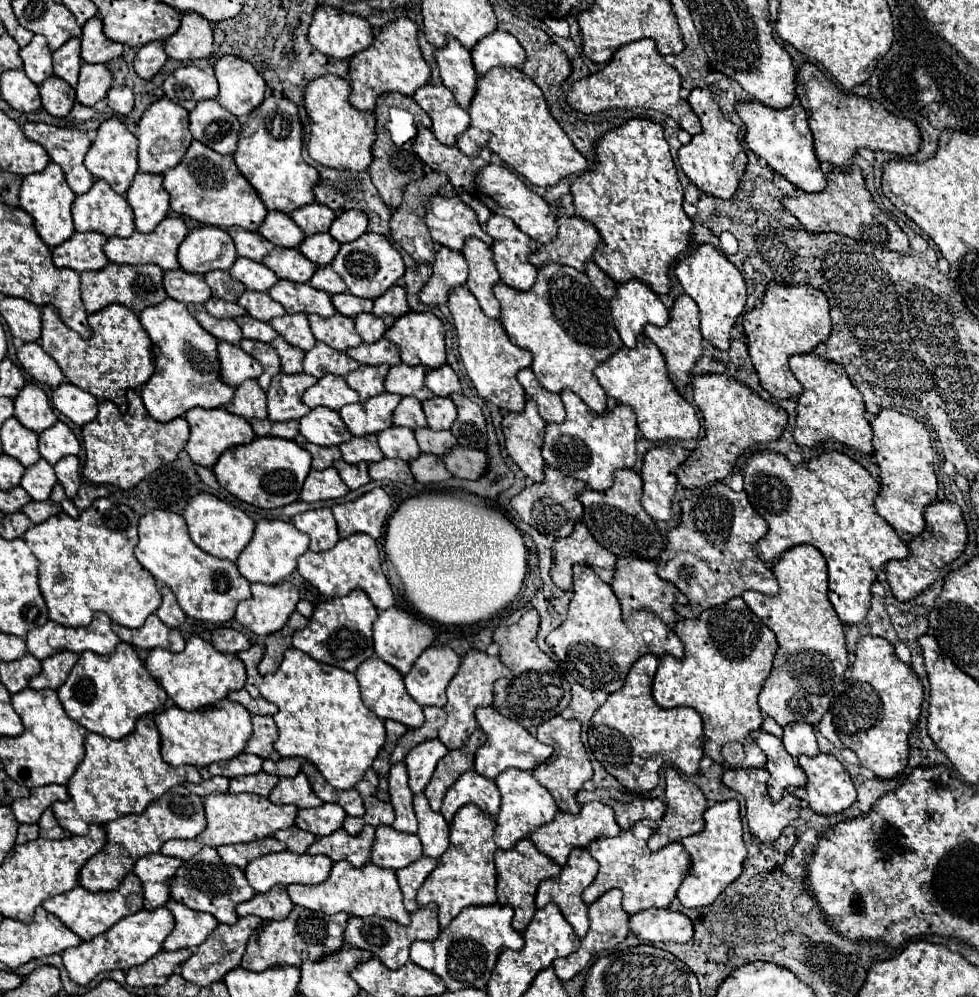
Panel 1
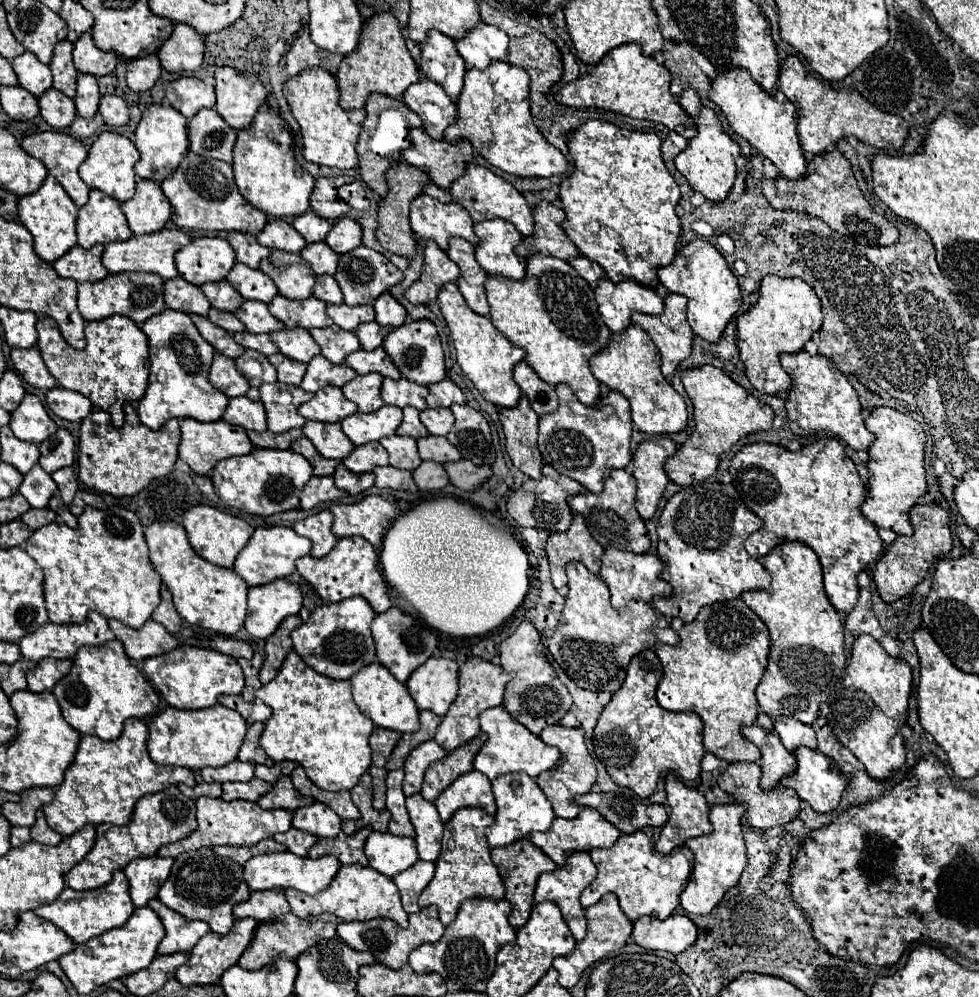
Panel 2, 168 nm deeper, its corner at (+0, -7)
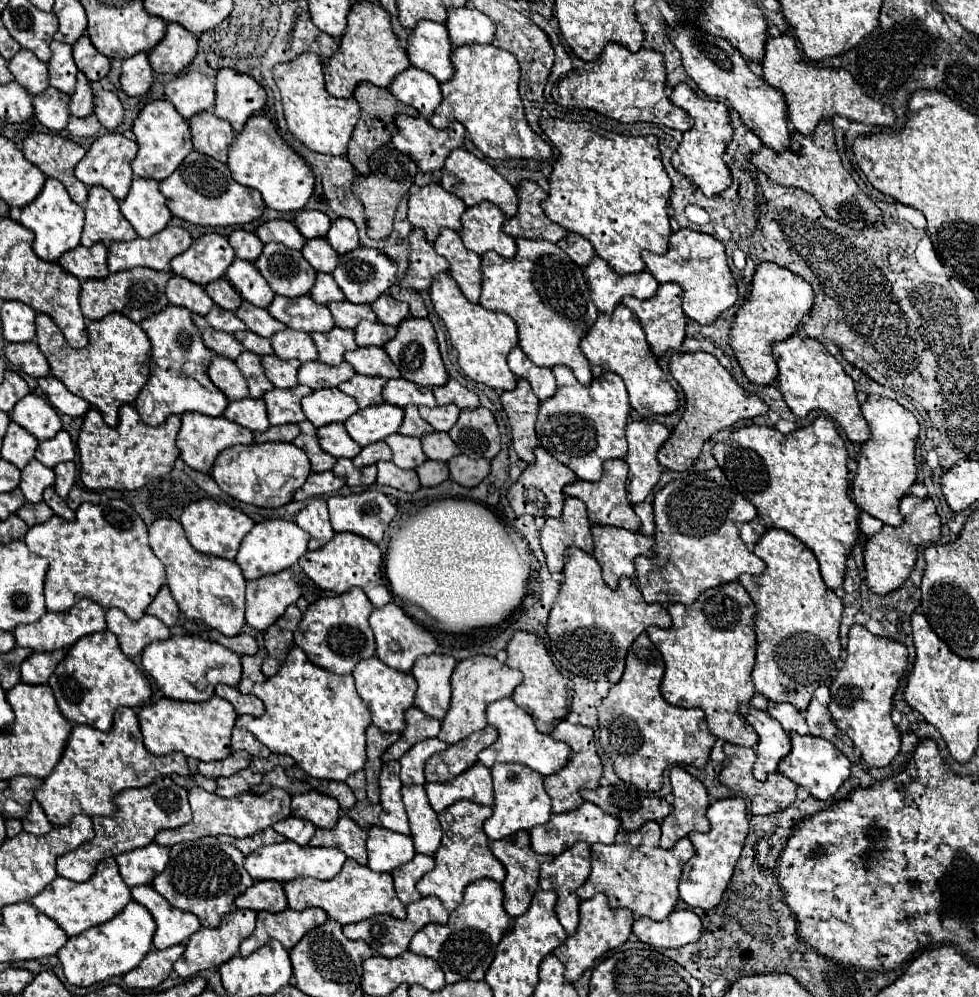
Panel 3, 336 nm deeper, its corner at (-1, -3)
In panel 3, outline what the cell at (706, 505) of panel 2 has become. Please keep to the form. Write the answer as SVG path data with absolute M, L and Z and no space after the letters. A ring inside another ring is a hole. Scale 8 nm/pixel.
M720 469L690 473L690 479L670 481L654 497L658 545L656 557L636 559L636 581L646 601L662 605L692 605L706 589L734 583L740 575L762 575L766 565L740 539L740 525L756 519L756 507L744 499Z

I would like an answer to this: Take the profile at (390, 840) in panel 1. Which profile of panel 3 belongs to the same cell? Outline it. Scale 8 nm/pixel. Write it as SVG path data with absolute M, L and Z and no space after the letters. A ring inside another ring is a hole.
M372 827L366 839L368 867L372 871L392 871L408 863L416 851L410 835L394 833L386 827Z

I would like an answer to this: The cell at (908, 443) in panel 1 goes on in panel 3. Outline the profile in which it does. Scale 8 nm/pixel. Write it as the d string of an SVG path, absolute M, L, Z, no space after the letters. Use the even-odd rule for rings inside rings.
M870 395L866 403L862 403L862 415L870 427L872 437L862 443L862 451L858 455L858 469L852 481L852 501L862 511L880 519L884 525L898 527L902 523L902 515L898 511L900 499L910 493L910 487L916 483L918 475L914 449L920 425L908 409L880 395Z

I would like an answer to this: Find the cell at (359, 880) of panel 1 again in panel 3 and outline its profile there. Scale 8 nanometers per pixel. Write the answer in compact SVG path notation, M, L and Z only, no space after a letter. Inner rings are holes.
M346 859L342 871L330 881L318 879L294 879L284 883L284 891L288 897L288 907L302 911L308 907L320 907L328 911L328 917L338 921L340 925L358 923L372 915L386 913L396 919L406 919L406 907L400 903L394 891L390 873L374 873L370 867L364 867L352 859Z

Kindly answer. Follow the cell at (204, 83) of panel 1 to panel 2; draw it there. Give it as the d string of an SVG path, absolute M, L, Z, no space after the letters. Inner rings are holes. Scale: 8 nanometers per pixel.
M179 77L167 87L167 101L187 119L199 109L215 105L215 89L197 77Z

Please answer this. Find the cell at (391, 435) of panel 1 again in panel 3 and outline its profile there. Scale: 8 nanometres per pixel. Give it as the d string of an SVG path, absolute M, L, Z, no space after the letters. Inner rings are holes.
M394 433L394 435L388 435L384 441L392 449L392 455L394 455L392 463L398 465L400 469L416 469L426 461L426 455L420 447L418 437L406 437L406 435Z

